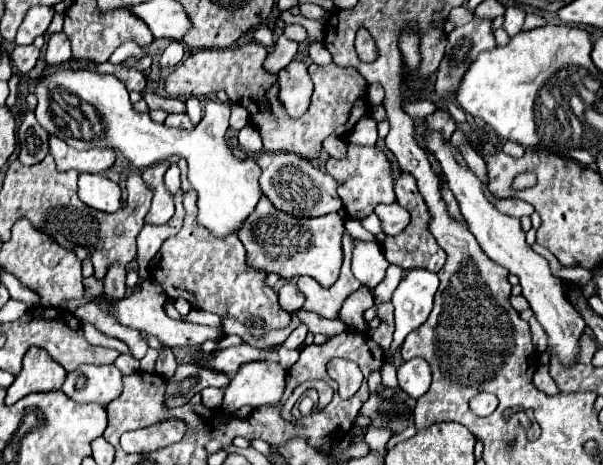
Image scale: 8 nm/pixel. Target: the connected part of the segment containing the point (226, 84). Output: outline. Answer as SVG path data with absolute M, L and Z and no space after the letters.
M255 41L227 49L201 49L189 55L177 65L173 75L167 77L167 93L171 97L207 97L225 91L235 103L249 111L251 123L261 133L265 151L289 151L305 159L317 159L329 135L345 139L357 121L369 117L369 105L365 105L365 79L357 69L339 67L335 63L325 67L315 63L309 65L309 75L315 85L311 105L301 117L289 117L279 99L279 77L263 67L267 53L269 51Z

